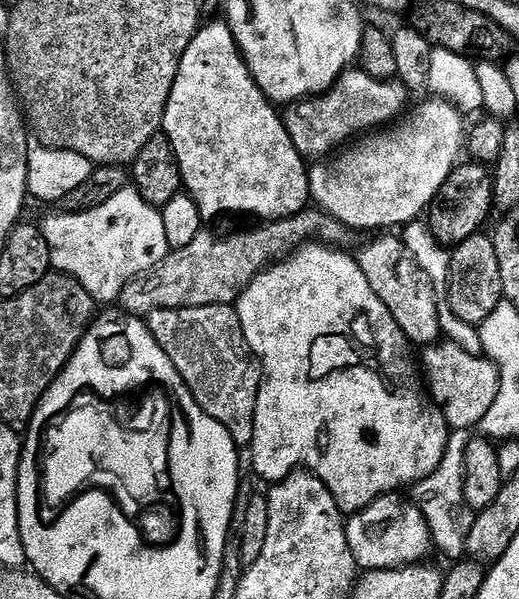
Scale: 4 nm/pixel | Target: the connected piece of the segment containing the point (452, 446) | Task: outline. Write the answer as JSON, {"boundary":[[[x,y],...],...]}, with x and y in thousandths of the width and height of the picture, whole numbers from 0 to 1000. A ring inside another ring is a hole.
{"boundary":[[[871,720],[863,730],[863,748],[844,783],[836,783],[829,796],[811,800],[798,813],[798,833],[821,863],[838,918],[848,918],[863,937],[886,937],[896,932],[898,896],[906,890],[913,865],[911,855],[894,838],[894,765],[904,731],[902,720]]]}

